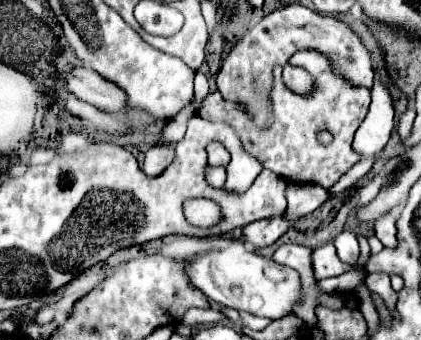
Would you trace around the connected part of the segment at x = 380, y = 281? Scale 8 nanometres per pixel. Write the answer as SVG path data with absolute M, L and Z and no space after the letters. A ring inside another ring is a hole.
M368 274L365 280L365 285L370 291L380 295L387 308L391 311L393 317L399 317L396 310L397 293L391 287L390 276L388 274Z

